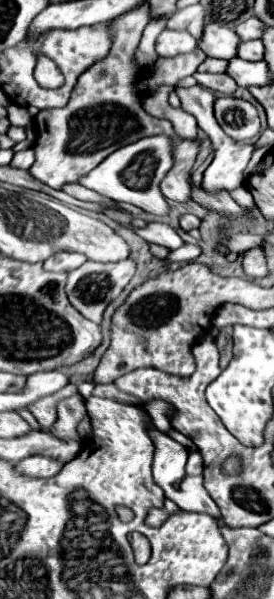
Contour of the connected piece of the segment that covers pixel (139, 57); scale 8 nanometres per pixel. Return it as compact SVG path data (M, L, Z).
M160 18L156 22L150 22L150 26L146 26L142 42L138 44L138 54L136 54L136 64L138 66L146 66L146 64L154 64L158 54L154 50L154 42L156 36L162 32L162 28L166 28L166 20L168 18Z

